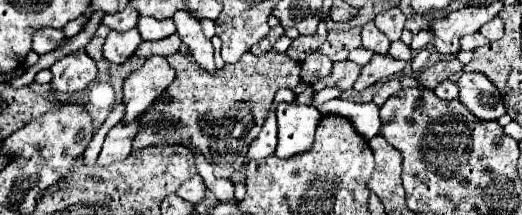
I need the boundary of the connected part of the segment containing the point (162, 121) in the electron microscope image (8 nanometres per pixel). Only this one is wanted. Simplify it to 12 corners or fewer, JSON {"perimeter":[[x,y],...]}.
{"perimeter":[[270,50],[206,72],[190,54],[132,148],[192,144],[230,178],[300,64]]}

